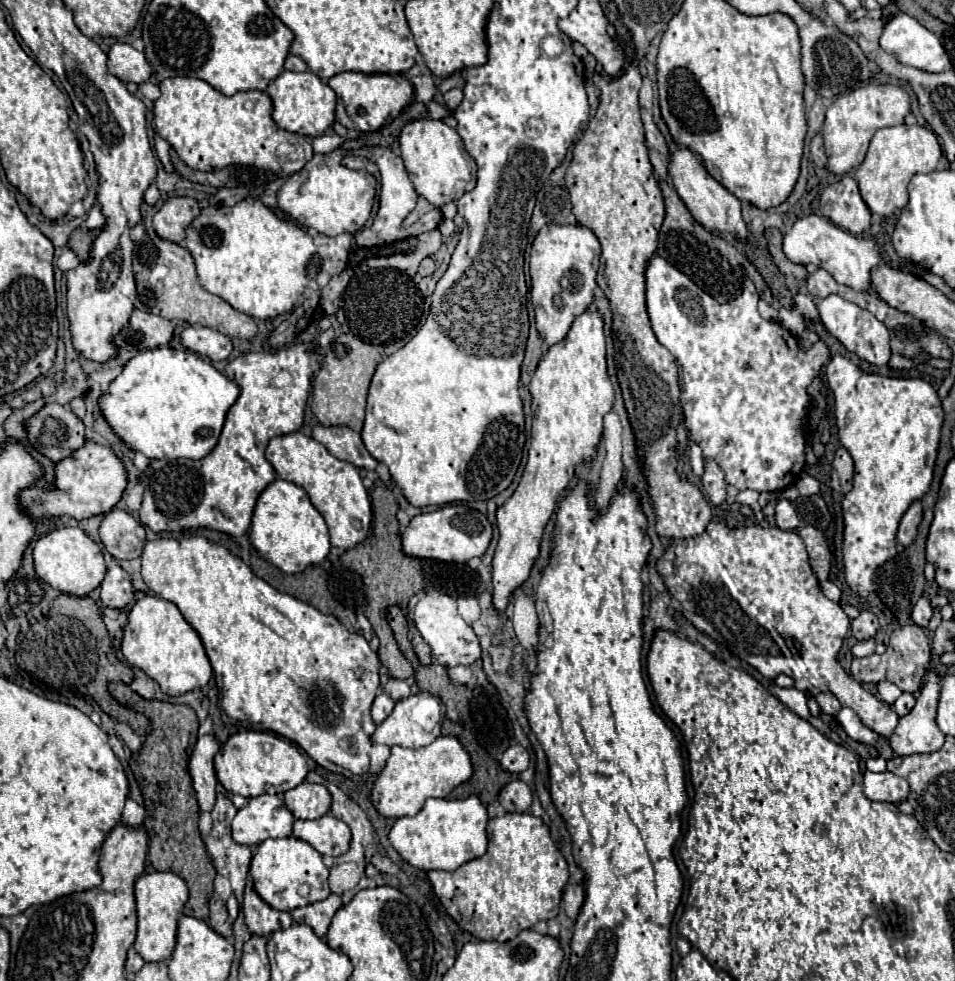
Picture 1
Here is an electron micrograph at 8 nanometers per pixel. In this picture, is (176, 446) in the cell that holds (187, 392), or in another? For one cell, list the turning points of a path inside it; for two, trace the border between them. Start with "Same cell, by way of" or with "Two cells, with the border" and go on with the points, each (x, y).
Same cell, by way of (186, 421)

